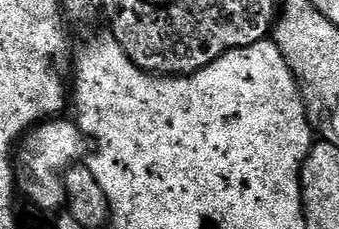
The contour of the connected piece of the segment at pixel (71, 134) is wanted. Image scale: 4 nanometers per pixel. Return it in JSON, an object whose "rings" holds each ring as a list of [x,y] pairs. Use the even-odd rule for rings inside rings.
{"rings":[[[55,117],[38,124],[21,140],[16,151],[16,187],[42,211],[58,213],[67,206],[66,169],[77,164],[82,155],[84,136],[70,117]]]}

